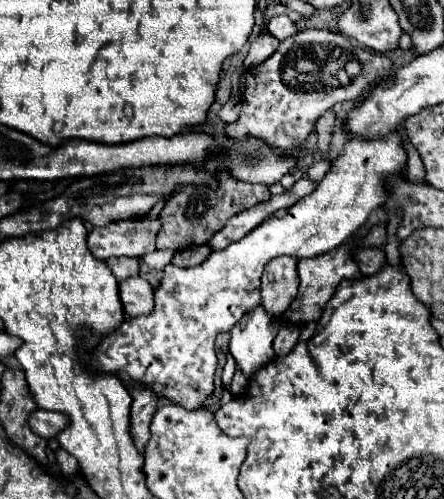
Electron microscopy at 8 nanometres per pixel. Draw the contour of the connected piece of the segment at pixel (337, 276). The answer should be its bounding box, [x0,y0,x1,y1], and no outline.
[285,244,361,324]

